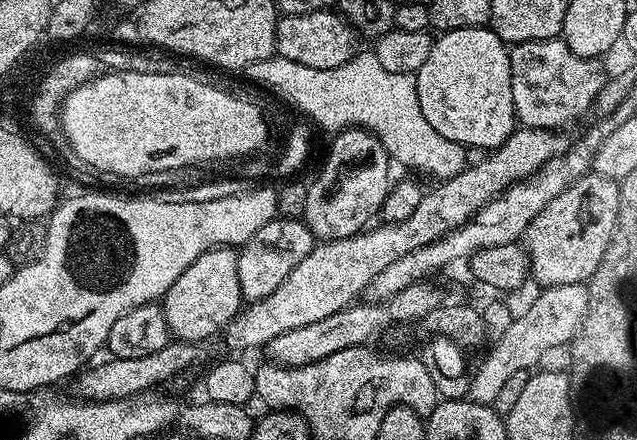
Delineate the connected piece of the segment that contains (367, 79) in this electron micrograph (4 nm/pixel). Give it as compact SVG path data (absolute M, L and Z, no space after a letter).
M375 52L357 53L355 58L338 68L306 68L306 64L294 64L294 60L273 56L250 64L246 67L246 74L249 74L258 85L273 90L280 98L285 98L294 109L301 110L305 114L301 115L313 127L321 126L324 130L332 130L331 132L353 128L369 130L384 145L393 163L401 162L412 170L432 172L436 180L453 178L466 169L466 161L464 162L466 147L454 140L446 140L446 136L440 135L426 121L426 116L422 116L415 77L402 72L386 72L386 68L378 64L378 56Z

